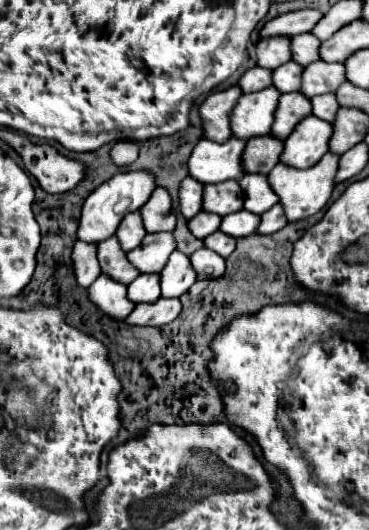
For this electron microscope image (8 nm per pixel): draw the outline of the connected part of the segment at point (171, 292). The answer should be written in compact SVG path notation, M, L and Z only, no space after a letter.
M173 251L165 269L161 271L161 297L181 297L195 281L197 275L193 275L193 265L189 265L189 255L181 251Z

